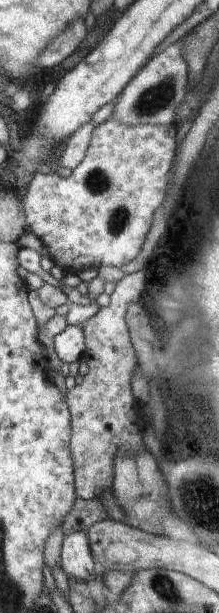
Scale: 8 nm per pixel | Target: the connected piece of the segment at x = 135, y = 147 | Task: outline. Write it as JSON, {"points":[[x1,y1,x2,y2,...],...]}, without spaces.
{"points":[[112,115,93,129,90,143,82,163,72,174,63,179,57,173,34,174,33,180,21,193,22,211,27,230,42,241,47,255,65,275,76,274,87,266,115,266,119,271,123,264,135,260,145,244,145,236,153,222,153,212,165,200,169,172,175,148,177,128,163,125,137,125,128,127]]}

